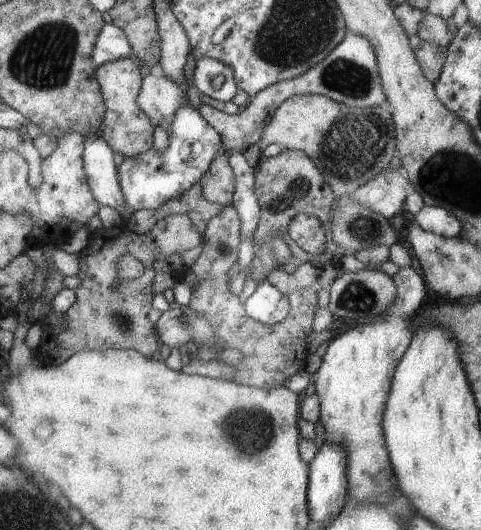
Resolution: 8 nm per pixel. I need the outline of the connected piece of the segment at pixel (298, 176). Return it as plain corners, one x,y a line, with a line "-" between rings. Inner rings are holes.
281,148
281,151
274,157
262,157
254,168
253,189
259,204
259,221
253,230
254,243
258,245
268,242
271,231
276,231
280,236
285,237
291,255
285,265
284,272
292,272
302,263
308,262
320,266
330,265
344,255
344,251
332,240
330,212
336,201
334,190
323,179
322,173
316,168
307,153
-
298,213
314,215
319,219
320,228
325,236
323,250
319,257
304,252
287,236
288,223

